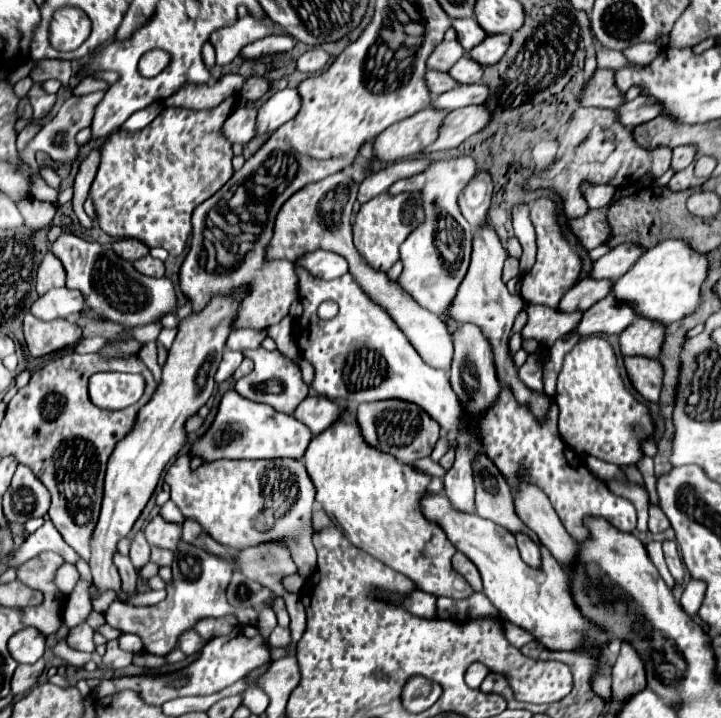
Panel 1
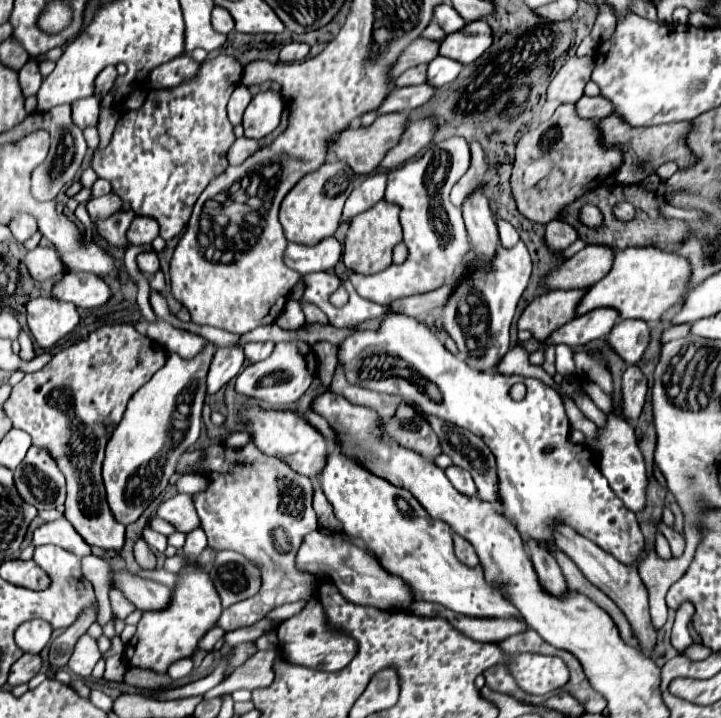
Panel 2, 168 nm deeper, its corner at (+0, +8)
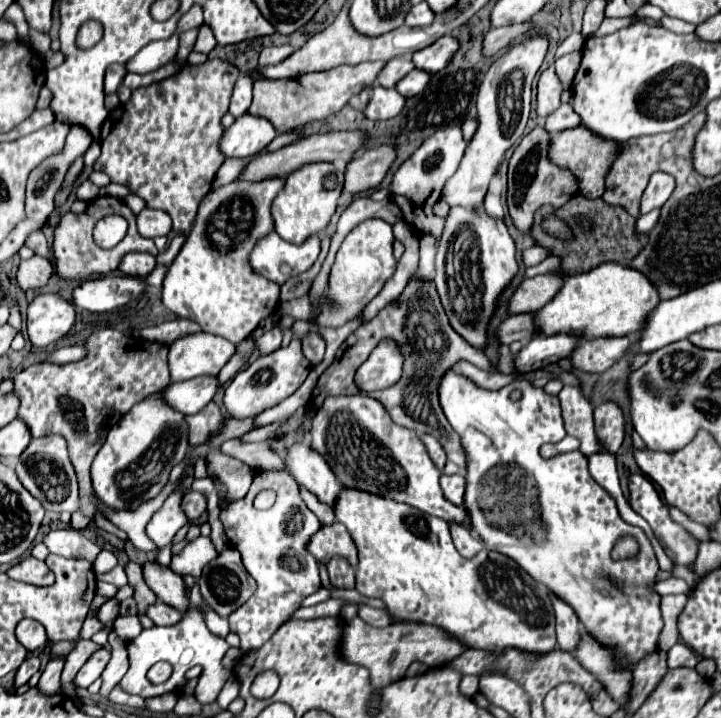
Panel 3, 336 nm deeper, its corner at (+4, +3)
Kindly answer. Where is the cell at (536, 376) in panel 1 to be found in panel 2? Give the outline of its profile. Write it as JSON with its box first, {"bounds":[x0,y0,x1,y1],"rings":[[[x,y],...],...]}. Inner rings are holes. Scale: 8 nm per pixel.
{"bounds":[302,272,644,564],"rings":[[[314,272],[304,276],[304,280],[306,290],[302,302],[316,304],[336,328],[348,328],[384,316],[378,332],[354,332],[340,346],[338,362],[344,366],[348,382],[374,392],[402,396],[408,402],[416,402],[426,414],[468,428],[482,438],[496,456],[498,494],[504,516],[516,522],[522,538],[534,538],[540,544],[548,544],[554,540],[552,526],[566,524],[624,564],[636,564],[640,560],[644,536],[636,514],[632,514],[632,510],[628,510],[610,490],[592,450],[582,444],[570,444],[570,424],[564,400],[554,388],[536,378],[472,370],[464,360],[450,354],[444,348],[444,342],[440,342],[428,326],[404,314],[388,314],[388,306],[358,296],[350,282],[344,282],[344,288],[350,294],[348,302],[342,308],[332,306],[330,294],[342,284],[332,272]],[[516,382],[524,382],[528,388],[522,402],[514,402],[508,394],[510,386]],[[546,446],[552,446],[554,452],[544,454]]]}

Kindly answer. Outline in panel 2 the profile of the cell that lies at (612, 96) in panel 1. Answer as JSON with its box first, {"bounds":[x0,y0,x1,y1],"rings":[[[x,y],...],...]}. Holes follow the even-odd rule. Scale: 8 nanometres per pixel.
{"bounds":[546,56,594,102],"rings":[[[572,56],[564,62],[564,66],[558,70],[558,74],[550,80],[548,90],[546,90],[546,100],[554,102],[576,102],[582,98],[584,84],[590,80],[594,68],[594,58],[584,56]]]}

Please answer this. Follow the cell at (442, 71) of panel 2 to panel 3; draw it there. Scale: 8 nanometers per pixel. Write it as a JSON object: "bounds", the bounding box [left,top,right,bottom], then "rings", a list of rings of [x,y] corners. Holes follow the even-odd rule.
{"bounds":[396,69,432,97],"rings":[[[412,69],[398,85],[396,89],[404,95],[404,97],[414,97],[418,93],[422,93],[432,81],[432,73],[422,71],[422,69]]]}

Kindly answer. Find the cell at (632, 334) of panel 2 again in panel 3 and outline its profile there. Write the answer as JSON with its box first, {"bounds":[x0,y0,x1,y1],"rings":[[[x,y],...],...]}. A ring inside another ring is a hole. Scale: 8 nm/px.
{"bounds":[572,337,630,373],"rings":[[[596,337],[580,341],[572,353],[572,363],[588,373],[608,371],[630,347],[628,337]]]}

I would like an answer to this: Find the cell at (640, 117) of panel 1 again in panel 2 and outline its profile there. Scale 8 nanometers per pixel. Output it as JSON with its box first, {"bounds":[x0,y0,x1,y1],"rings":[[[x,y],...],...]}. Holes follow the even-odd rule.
{"bounds":[574,96,612,120],"rings":[[[582,96],[574,106],[576,106],[576,114],[586,120],[598,120],[612,114],[612,104],[602,96],[594,96],[594,98]]]}

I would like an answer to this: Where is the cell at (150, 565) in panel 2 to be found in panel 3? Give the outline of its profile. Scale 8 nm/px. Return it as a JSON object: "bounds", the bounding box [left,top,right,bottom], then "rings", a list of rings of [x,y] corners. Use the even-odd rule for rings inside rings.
{"bounds":[142,561,188,611],"rings":[[[148,561],[142,565],[142,575],[144,575],[146,585],[156,593],[156,597],[160,601],[164,601],[180,611],[184,611],[184,607],[188,607],[184,581],[170,567]]]}

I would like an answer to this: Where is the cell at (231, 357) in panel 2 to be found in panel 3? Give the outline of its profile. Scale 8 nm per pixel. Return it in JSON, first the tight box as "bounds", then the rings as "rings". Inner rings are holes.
{"bounds":[164,375,220,415],"rings":[[[216,375],[194,377],[188,381],[170,383],[164,391],[164,399],[170,407],[176,407],[184,415],[194,415],[214,399],[218,387],[220,383]]]}

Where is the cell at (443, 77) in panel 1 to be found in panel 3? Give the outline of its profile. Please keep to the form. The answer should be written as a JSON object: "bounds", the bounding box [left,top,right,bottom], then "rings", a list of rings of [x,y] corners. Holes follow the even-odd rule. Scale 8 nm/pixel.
{"bounds":[378,57,414,87],"rings":[[[406,57],[390,59],[388,65],[384,67],[384,71],[380,73],[378,83],[380,83],[382,87],[396,87],[398,81],[400,81],[404,75],[408,75],[412,69],[414,69],[414,63],[412,63],[410,59],[406,59]]]}

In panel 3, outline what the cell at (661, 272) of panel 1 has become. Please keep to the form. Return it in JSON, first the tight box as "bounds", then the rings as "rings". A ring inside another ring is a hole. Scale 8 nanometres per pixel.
{"bounds":[536,263,658,339],"rings":[[[602,263],[592,271],[570,275],[560,293],[544,309],[536,311],[536,325],[538,333],[544,335],[578,333],[584,339],[622,337],[642,331],[658,303],[658,289],[644,273],[622,263]]]}

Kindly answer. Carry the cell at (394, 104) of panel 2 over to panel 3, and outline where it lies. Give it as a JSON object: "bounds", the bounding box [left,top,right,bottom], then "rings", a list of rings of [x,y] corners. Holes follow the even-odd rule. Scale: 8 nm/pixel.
{"bounds":[364,85,406,119],"rings":[[[376,85],[370,103],[364,109],[364,115],[368,119],[392,119],[404,109],[404,105],[406,105],[406,97],[400,95],[396,89],[386,89]]]}

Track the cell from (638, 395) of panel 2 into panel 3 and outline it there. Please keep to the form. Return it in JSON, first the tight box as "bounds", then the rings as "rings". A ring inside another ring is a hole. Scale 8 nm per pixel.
{"bounds":[594,401,626,453],"rings":[[[606,401],[594,409],[596,413],[596,433],[600,435],[600,441],[604,447],[608,447],[610,453],[616,453],[626,437],[624,429],[624,413],[618,403]]]}

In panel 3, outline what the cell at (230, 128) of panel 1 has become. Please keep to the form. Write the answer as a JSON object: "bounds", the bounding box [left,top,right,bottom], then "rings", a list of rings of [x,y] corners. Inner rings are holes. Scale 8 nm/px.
{"bounds":[230,75,252,117],"rings":[[[240,75],[236,85],[234,85],[234,91],[232,91],[232,99],[230,99],[230,113],[234,117],[240,117],[248,111],[252,103],[252,79],[248,75]]]}

